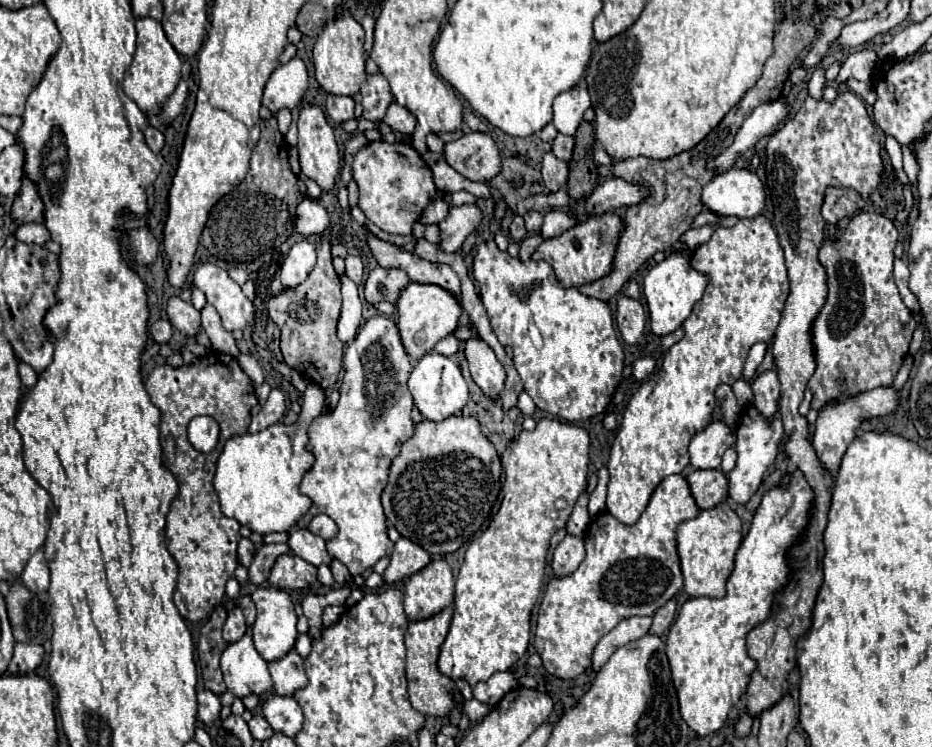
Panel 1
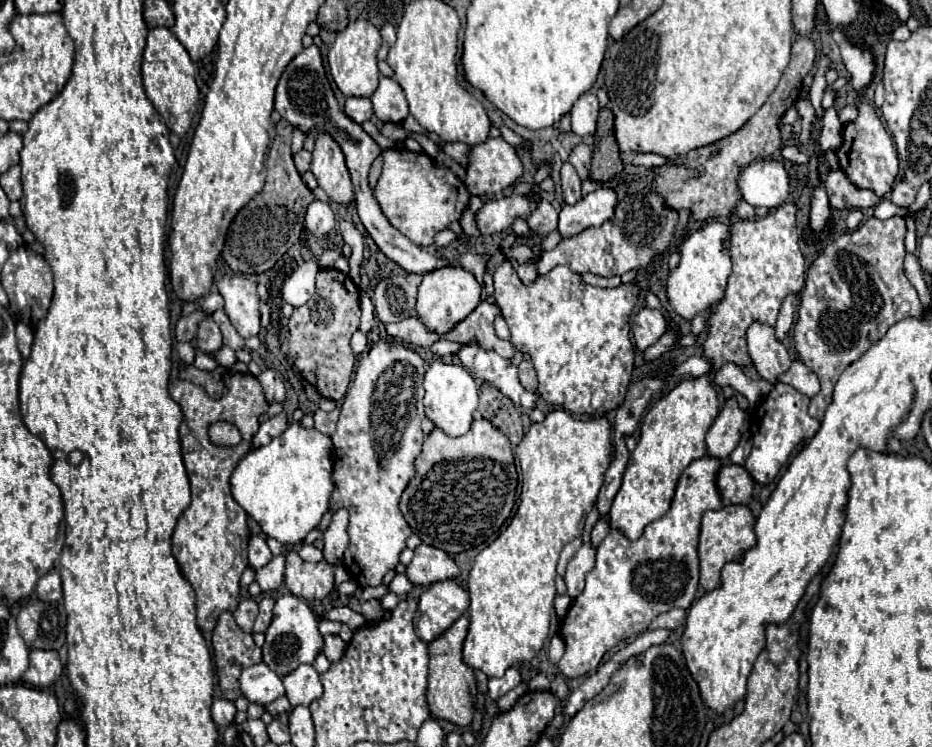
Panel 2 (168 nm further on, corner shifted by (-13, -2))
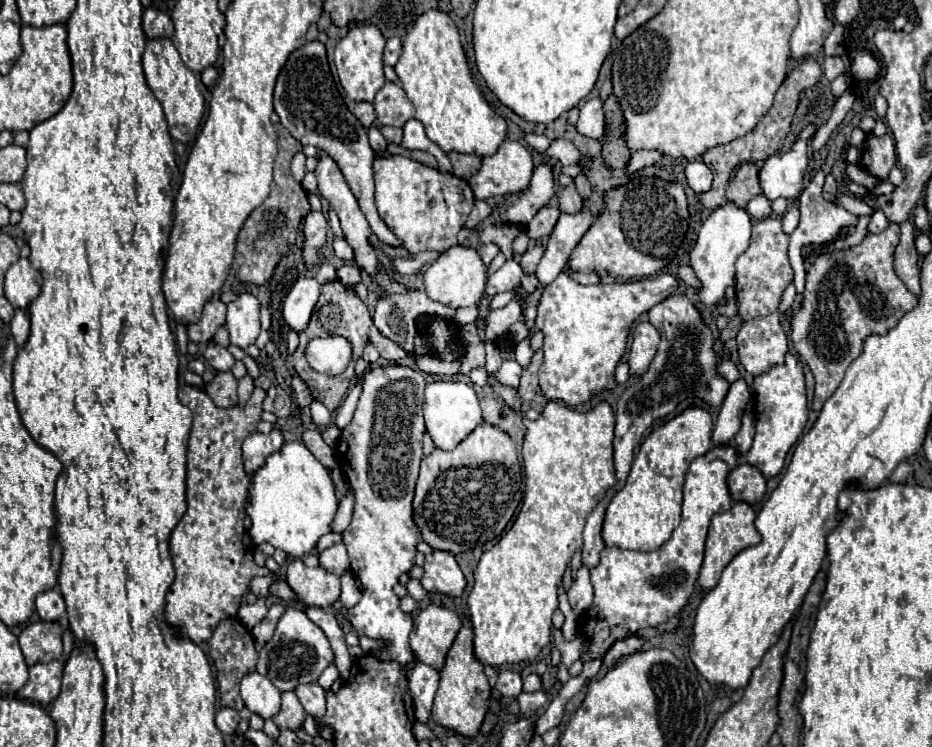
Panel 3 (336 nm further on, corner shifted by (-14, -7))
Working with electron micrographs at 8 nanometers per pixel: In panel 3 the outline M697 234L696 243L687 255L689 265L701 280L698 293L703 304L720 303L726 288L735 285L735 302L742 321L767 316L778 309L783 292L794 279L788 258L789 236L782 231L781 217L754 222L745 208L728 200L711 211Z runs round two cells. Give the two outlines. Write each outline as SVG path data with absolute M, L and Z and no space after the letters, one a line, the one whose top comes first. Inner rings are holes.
M730 200L712 210L708 219L701 223L696 243L687 255L689 265L696 273L697 279L701 280L698 293L703 304L720 303L723 301L726 288L735 285L735 264L751 242L753 223L748 211Z
M781 217L753 223L751 242L735 264L735 302L742 321L767 316L778 309L783 292L794 279L788 258L789 236L782 231Z

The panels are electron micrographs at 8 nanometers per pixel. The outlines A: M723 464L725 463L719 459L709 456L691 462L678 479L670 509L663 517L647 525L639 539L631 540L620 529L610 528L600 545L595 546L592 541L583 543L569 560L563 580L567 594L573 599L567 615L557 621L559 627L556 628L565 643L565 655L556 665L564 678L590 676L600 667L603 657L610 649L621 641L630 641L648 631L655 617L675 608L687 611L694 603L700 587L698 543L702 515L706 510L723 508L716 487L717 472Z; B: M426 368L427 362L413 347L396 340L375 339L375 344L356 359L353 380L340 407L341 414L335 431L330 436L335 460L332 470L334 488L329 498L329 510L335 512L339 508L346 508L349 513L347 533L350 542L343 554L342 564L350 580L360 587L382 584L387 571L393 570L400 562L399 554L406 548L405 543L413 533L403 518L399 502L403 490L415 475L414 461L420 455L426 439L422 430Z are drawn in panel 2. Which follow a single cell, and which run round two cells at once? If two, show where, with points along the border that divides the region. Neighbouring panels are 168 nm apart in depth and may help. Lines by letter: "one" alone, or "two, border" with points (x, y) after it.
A: two, border (596, 546), (594, 566), (584, 576), (582, 591), (573, 599)
B: one

